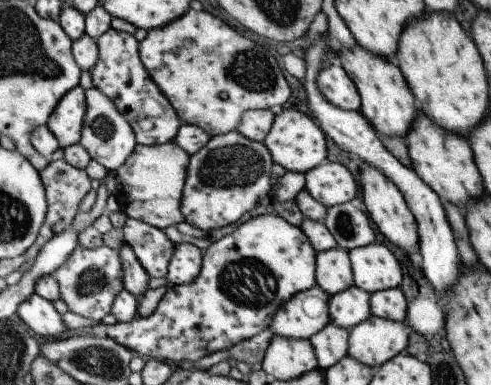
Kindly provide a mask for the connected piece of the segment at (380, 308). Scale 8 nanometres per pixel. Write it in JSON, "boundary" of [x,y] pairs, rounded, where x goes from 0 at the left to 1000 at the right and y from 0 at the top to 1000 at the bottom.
{"boundary":[[[813,745],[752,764],[752,795],[758,821],[804,836],[825,834],[829,779]]]}

